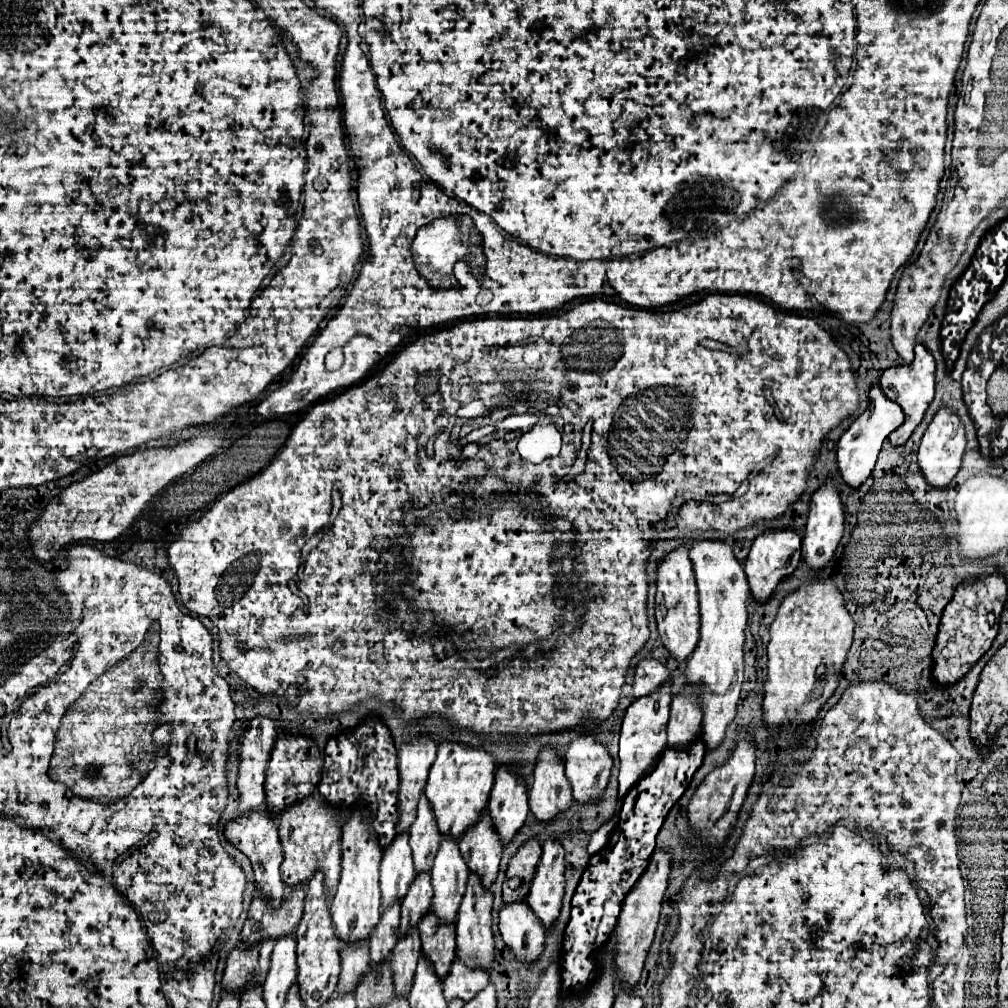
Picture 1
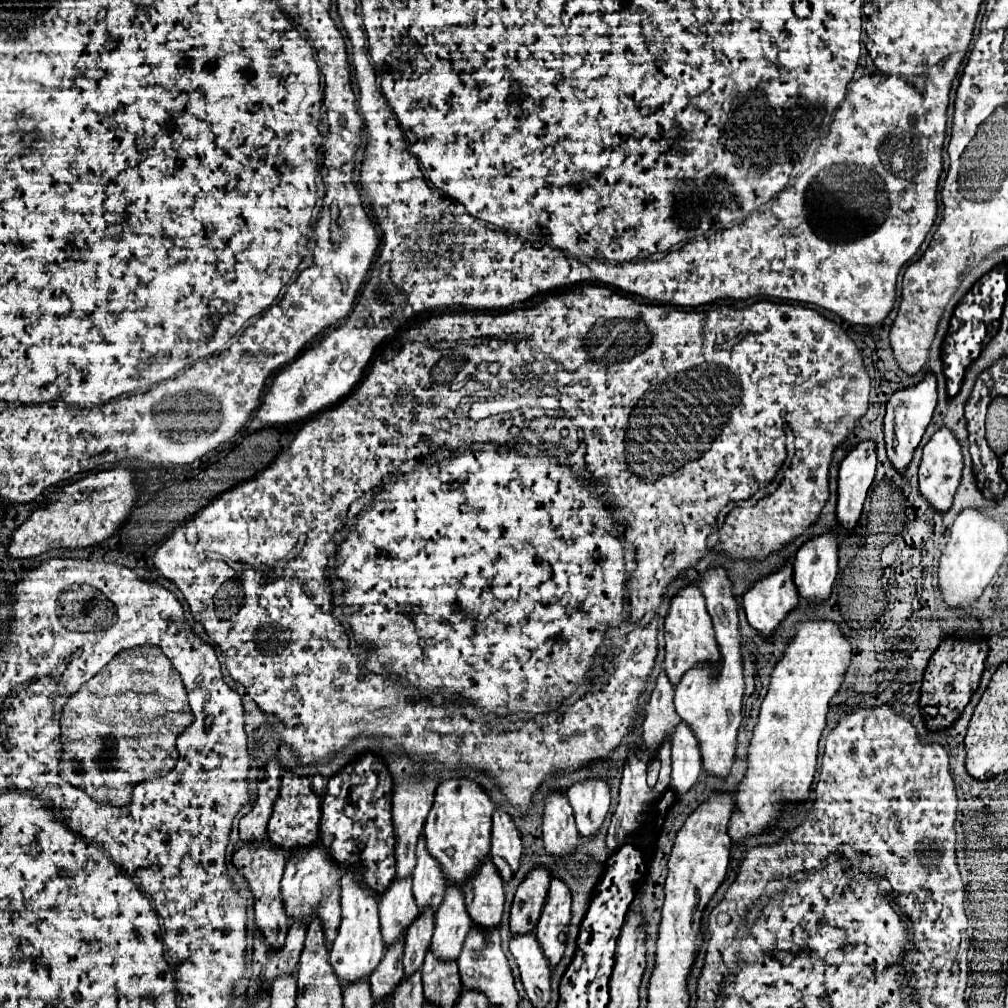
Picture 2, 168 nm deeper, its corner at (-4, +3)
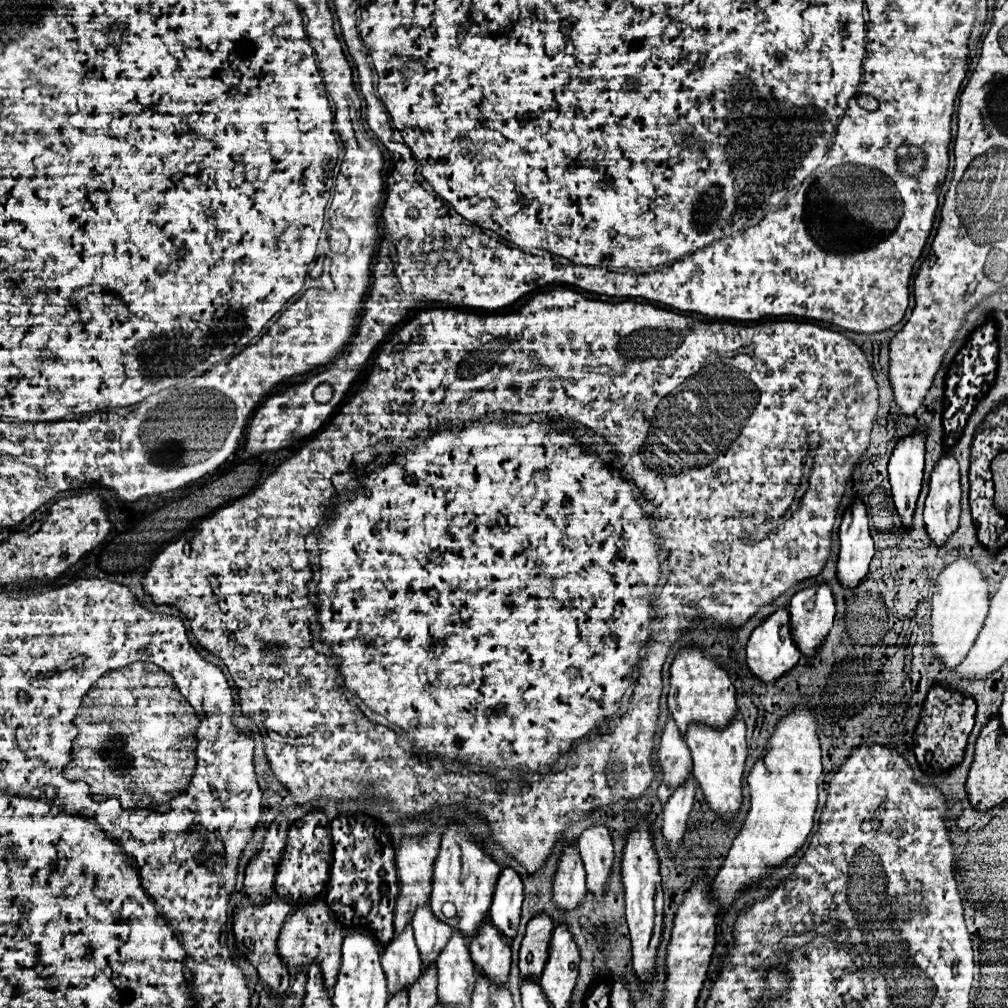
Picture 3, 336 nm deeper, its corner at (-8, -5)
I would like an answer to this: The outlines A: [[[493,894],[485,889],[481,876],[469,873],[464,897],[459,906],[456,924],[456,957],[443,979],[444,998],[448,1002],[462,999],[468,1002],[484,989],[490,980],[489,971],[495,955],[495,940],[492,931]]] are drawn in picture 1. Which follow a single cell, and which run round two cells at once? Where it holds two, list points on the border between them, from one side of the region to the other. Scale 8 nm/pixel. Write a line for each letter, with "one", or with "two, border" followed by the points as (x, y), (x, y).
A: two, border (456, 956), (466, 965), (473, 968), (476, 966), (483, 967), (488, 971)

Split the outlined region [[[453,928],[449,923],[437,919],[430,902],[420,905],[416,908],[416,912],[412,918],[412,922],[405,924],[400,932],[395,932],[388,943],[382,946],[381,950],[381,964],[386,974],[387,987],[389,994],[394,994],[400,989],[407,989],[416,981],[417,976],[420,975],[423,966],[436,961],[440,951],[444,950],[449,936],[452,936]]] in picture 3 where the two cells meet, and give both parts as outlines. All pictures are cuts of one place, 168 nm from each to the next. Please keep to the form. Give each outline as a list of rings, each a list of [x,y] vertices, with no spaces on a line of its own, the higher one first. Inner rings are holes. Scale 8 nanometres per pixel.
[[[430,902],[416,908],[411,924],[422,965],[435,962],[440,951],[444,950],[449,936],[452,936],[453,928],[449,923],[437,919]]]
[[[405,924],[382,946],[381,964],[386,974],[389,994],[407,989],[420,975],[423,965],[416,946],[412,924]]]

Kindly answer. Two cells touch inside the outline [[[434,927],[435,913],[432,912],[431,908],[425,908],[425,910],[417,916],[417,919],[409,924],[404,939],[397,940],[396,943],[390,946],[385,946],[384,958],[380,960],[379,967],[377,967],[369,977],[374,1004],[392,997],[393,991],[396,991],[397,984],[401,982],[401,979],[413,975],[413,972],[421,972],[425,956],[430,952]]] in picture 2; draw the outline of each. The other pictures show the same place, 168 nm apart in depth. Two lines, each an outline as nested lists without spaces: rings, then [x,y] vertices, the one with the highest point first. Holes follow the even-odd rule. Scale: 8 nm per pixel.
[[[425,908],[417,919],[409,924],[404,936],[404,978],[413,975],[413,972],[421,972],[425,956],[430,952],[434,927],[435,913],[431,908]]]
[[[397,940],[390,946],[385,946],[384,958],[380,960],[379,967],[369,977],[371,995],[374,1004],[385,1001],[393,996],[397,984],[404,978],[403,950],[405,940]]]

